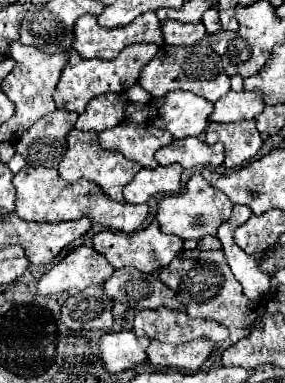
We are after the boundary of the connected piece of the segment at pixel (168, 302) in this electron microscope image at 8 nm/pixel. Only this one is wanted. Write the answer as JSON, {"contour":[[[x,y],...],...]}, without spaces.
{"contour":[[[121,267],[103,283],[103,287],[111,299],[129,305],[135,311],[157,307],[183,309],[183,305],[175,299],[175,293],[157,277],[157,273],[141,275],[135,267]]]}

